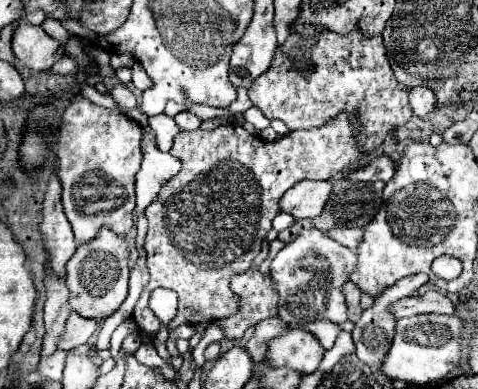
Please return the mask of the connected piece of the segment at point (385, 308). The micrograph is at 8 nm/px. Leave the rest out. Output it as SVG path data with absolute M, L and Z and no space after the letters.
M423 273L419 275L411 275L411 277L405 277L405 279L399 279L395 285L391 285L391 289L385 289L379 297L375 297L375 305L367 311L363 311L361 319L355 323L355 329L353 329L353 343L357 347L357 357L373 371L373 373L381 373L381 361L387 357L387 351L391 349L391 341L393 341L393 335L395 335L395 325L397 325L397 319L395 315L391 313L391 305L403 297L409 297L413 295L423 283L427 283L429 277L425 277Z

